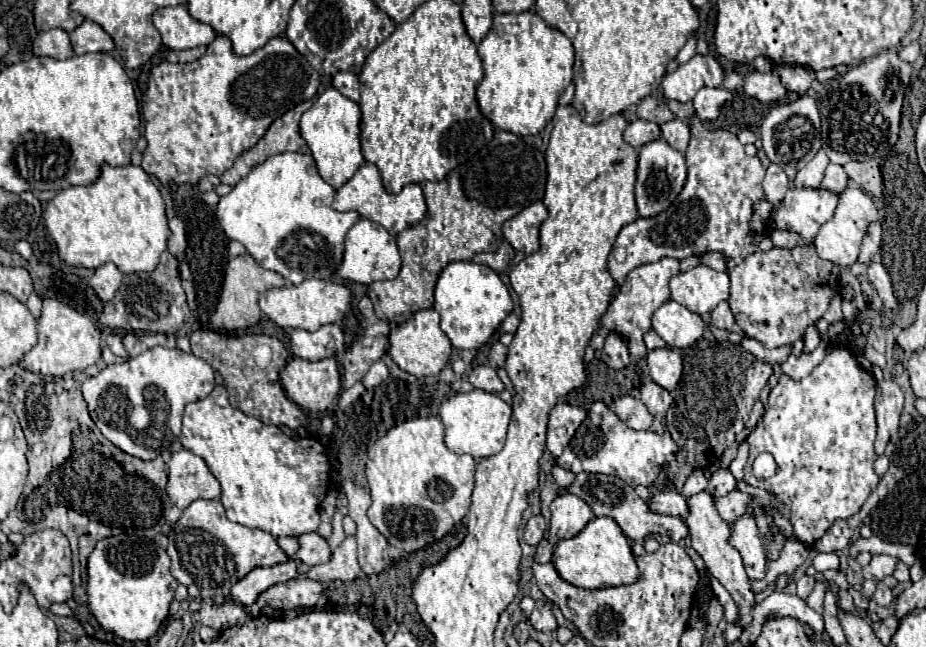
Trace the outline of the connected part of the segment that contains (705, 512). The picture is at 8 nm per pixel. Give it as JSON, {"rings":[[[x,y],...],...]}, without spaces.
{"rings":[[[703,490],[695,496],[689,496],[687,498],[687,504],[689,504],[689,514],[683,518],[687,528],[689,528],[689,538],[691,538],[691,546],[701,554],[701,558],[705,560],[707,564],[707,570],[711,572],[711,576],[715,576],[725,588],[727,592],[733,596],[735,604],[739,606],[741,610],[741,618],[739,618],[739,624],[745,628],[751,624],[751,610],[753,610],[753,604],[755,604],[755,594],[751,592],[751,586],[749,586],[749,578],[745,574],[745,568],[743,568],[743,562],[741,562],[741,556],[739,552],[727,542],[729,534],[731,534],[731,526],[719,518],[715,506],[713,506],[713,496]]]}

